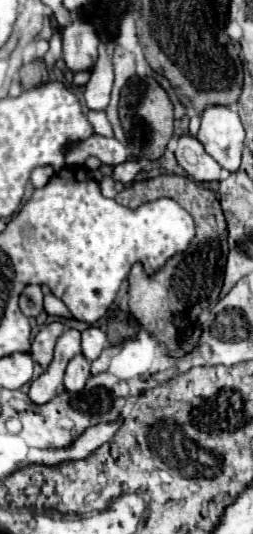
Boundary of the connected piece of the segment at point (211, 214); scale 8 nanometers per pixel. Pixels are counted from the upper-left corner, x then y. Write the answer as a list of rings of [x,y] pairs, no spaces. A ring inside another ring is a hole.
[[[161,174],[151,180],[133,182],[133,184],[125,186],[125,190],[119,192],[115,200],[125,208],[139,208],[141,204],[157,200],[157,198],[173,198],[175,202],[179,202],[191,214],[191,218],[195,222],[195,236],[185,252],[179,252],[173,258],[169,258],[165,262],[165,266],[161,270],[157,270],[155,274],[147,274],[147,270],[141,262],[137,262],[131,268],[131,274],[129,274],[129,312],[139,320],[139,324],[143,328],[147,328],[151,334],[155,334],[159,338],[159,342],[165,346],[169,356],[183,356],[183,354],[191,352],[193,346],[197,344],[197,338],[199,338],[197,316],[201,314],[203,308],[209,306],[211,300],[219,298],[219,292],[223,286],[223,268],[225,268],[225,260],[227,260],[227,252],[229,252],[229,248],[227,248],[227,222],[225,222],[225,216],[223,216],[223,210],[221,210],[221,204],[219,204],[219,198],[215,196],[215,192],[193,182],[191,178],[177,176],[177,174]]]

